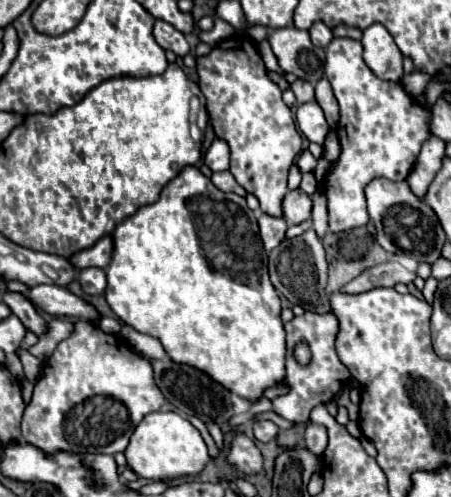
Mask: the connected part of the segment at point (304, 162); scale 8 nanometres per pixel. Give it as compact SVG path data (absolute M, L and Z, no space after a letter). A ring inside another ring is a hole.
M303 151L297 159L297 167L301 169L301 173L313 173L317 167L317 159L309 151Z

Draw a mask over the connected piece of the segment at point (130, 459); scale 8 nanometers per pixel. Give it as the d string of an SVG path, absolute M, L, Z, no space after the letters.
M155 411L143 417L135 427L131 441L125 449L127 465L145 479L177 479L185 475L197 475L209 461L207 445L201 433L191 425L189 419L177 411Z

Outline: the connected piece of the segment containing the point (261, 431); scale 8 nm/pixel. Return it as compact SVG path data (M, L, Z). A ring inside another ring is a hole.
M255 421L255 423L253 423L255 439L259 439L259 441L263 441L263 443L267 443L267 441L275 439L277 431L279 431L279 429L277 429L277 425L275 425L275 423L271 423L271 421Z

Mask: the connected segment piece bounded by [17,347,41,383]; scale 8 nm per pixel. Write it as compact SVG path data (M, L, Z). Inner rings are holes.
M19 347L19 349L17 349L17 355L19 355L21 363L23 363L25 377L27 377L31 383L35 383L37 377L39 377L39 371L41 371L41 361L39 361L37 357L33 357L25 347Z

